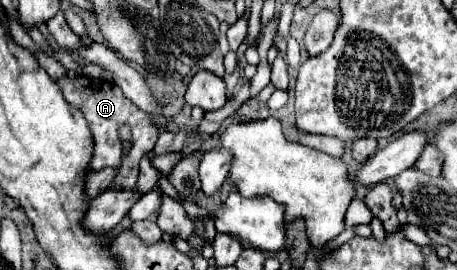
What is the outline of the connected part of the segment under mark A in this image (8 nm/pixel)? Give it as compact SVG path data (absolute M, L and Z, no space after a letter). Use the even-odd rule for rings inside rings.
M63 76L57 80L59 90L63 92L67 102L73 102L73 106L77 110L83 112L89 130L93 134L93 156L89 162L89 170L103 170L103 168L115 168L115 180L113 180L113 188L135 188L137 182L137 174L139 174L139 162L141 158L153 150L159 132L157 128L151 124L149 116L139 110L135 104L131 104L131 100L127 100L121 92L119 86L115 86L113 82L99 82L99 80L91 80L85 76ZM121 126L131 126L131 136L133 136L133 146L129 148L129 152L123 152L123 144L119 142L119 128Z

